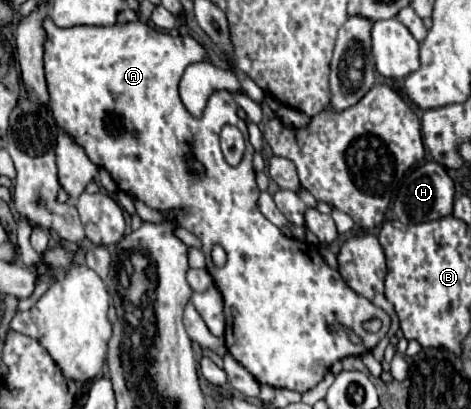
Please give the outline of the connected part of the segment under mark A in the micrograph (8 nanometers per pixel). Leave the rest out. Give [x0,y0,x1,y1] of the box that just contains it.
[45,18,389,392]

